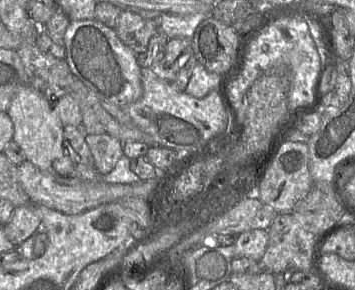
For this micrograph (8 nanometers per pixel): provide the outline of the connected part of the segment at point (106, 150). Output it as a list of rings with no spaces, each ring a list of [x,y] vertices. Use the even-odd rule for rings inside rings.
[[[107,133],[86,135],[86,142],[94,158],[94,167],[101,176],[110,173],[124,155],[123,143]]]

